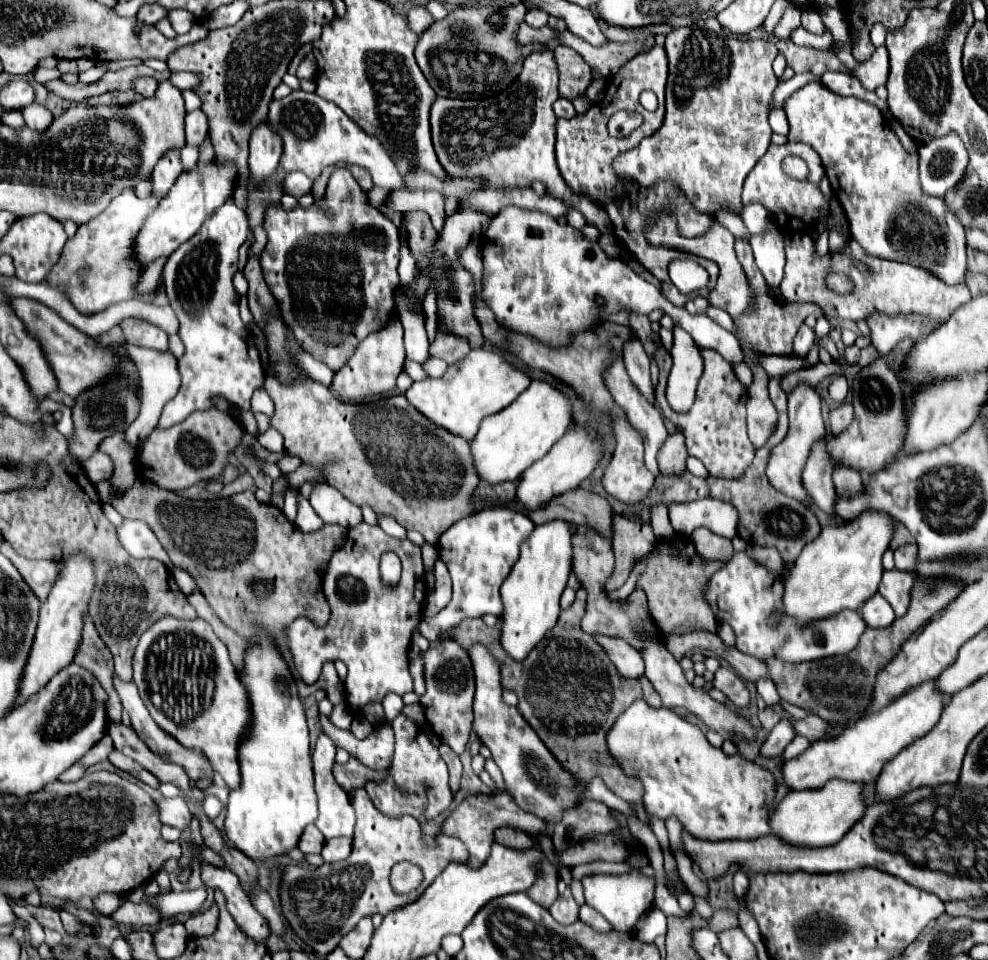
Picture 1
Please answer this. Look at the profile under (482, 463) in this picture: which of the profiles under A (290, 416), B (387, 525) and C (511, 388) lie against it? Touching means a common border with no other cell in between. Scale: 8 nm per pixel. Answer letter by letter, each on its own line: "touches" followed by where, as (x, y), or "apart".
A: touches (472, 463)
B: apart
C: touches (499, 410)

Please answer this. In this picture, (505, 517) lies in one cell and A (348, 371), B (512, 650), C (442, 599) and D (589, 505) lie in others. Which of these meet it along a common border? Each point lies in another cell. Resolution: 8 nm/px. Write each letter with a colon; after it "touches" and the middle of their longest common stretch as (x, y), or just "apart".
A: apart
B: touches (511, 570)
C: touches (451, 587)
D: touches (529, 517)

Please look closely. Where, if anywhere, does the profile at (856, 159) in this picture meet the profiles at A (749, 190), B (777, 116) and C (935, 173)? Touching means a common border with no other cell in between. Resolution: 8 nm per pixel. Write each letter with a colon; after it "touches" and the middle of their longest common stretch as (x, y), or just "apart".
A: touches (814, 150)
B: touches (787, 121)
C: touches (919, 182)

